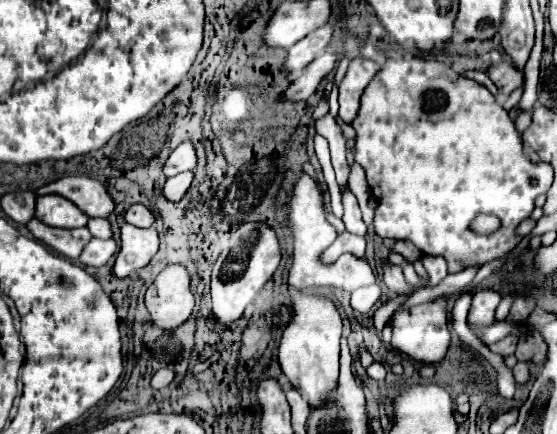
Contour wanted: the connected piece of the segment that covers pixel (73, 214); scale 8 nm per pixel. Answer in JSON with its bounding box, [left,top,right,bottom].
[34,194,88,228]

